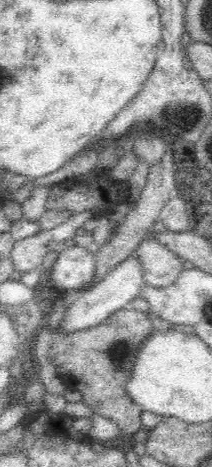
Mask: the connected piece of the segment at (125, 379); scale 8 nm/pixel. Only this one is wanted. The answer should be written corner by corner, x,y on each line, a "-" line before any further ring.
125,308
91,330
57,338
53,342
53,350
49,350
49,358
67,388
71,392
81,392
81,400
93,410
93,414
113,420
121,432
135,436
135,432
143,426
141,416
145,408
129,396
127,384
133,378
143,344
157,334
157,330
159,326
147,312

